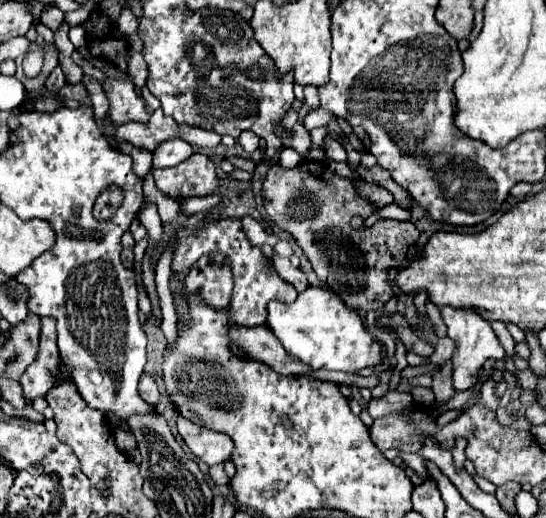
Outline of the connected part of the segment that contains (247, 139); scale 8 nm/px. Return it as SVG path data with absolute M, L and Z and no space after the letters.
M244 131L244 135L238 137L238 143L240 143L242 149L248 151L248 153L252 153L252 151L258 149L258 141L260 141L258 135L252 135L252 131Z

